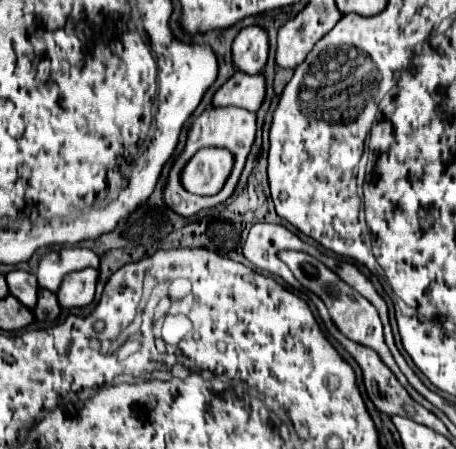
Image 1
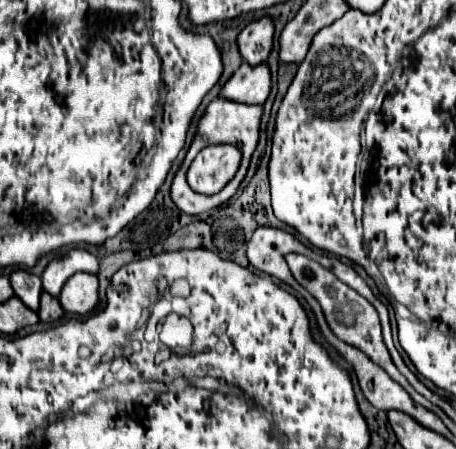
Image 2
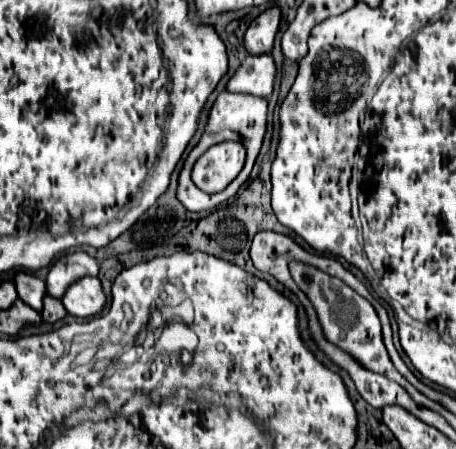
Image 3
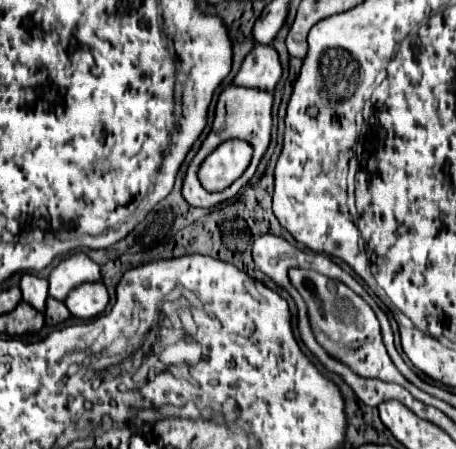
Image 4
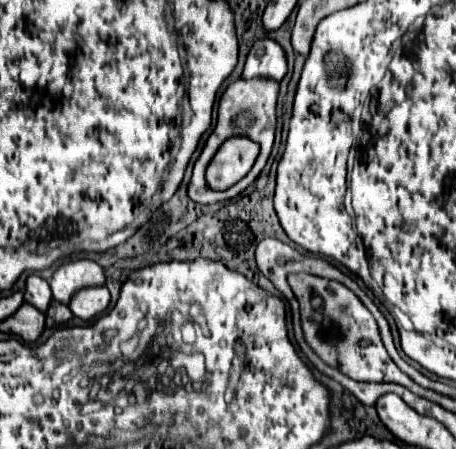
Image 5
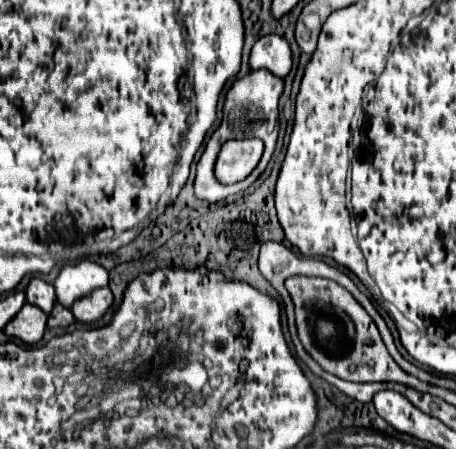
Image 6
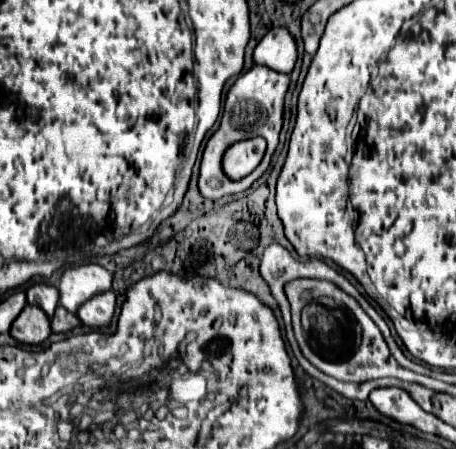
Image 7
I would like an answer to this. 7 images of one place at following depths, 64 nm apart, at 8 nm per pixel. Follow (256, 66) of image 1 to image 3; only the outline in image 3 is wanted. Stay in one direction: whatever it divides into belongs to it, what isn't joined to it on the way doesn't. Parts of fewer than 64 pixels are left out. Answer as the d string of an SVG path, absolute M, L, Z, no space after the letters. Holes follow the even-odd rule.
M272 6L264 10L256 20L252 20L250 28L246 30L246 50L250 54L264 54L272 50L274 36L280 26L280 8Z

